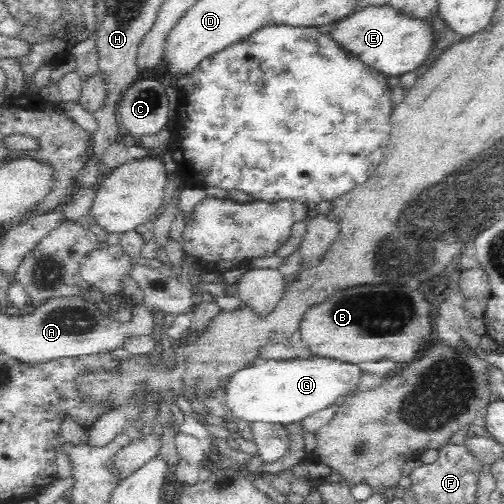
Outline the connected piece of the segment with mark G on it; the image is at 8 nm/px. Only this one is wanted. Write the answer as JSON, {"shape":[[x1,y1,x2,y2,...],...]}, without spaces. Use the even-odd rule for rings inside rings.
{"shape":[[322,357,257,361,248,368,242,368,229,376,222,392,224,392,226,404,232,410,234,418,240,418,248,424,262,421,263,423,287,425,301,422,312,412,334,404,340,396,345,396,358,386,361,375,362,372,358,365]]}

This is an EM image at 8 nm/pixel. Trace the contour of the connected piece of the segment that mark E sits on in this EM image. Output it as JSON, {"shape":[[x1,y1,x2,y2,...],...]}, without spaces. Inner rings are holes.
{"shape":[[369,5,360,11,354,10,346,18,324,27,323,31,328,33,338,46,344,48,344,53,356,56,367,68,372,68,372,71,387,78,413,72,426,61,433,48,432,29,428,25,428,20,412,19,388,5]]}

